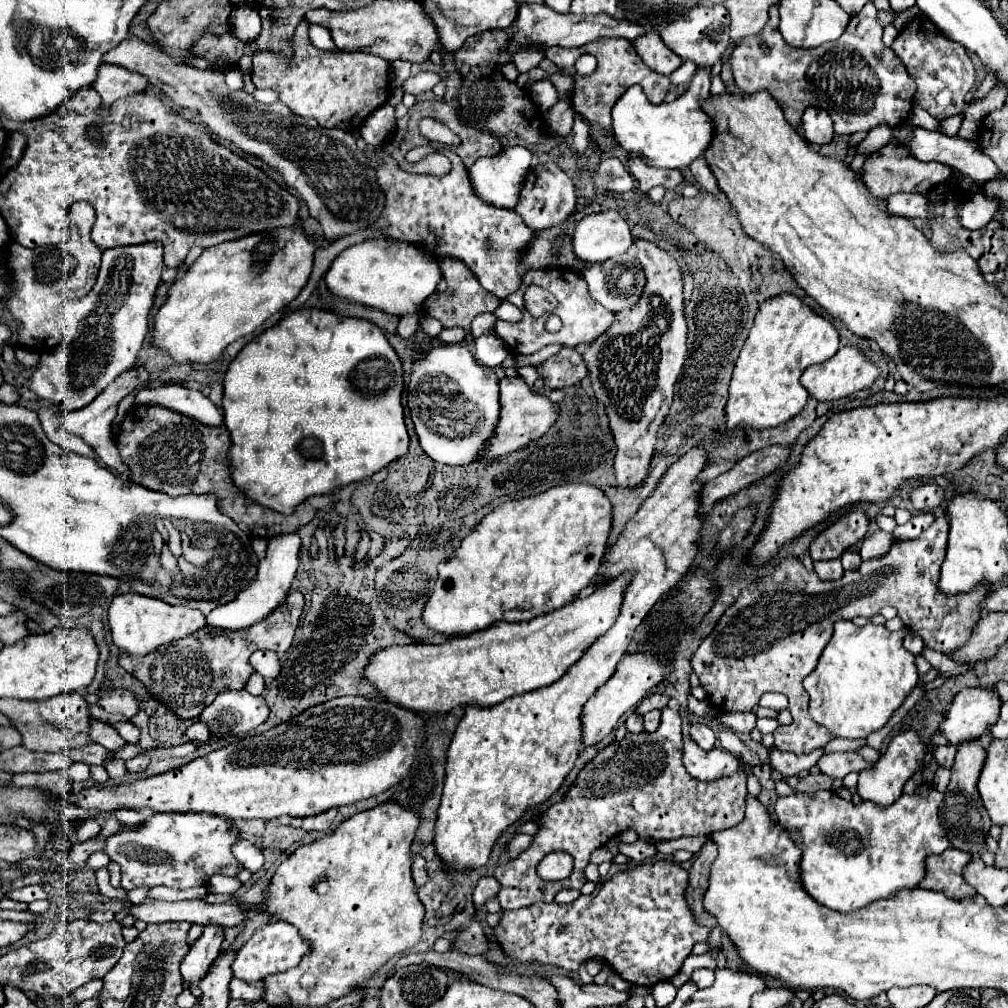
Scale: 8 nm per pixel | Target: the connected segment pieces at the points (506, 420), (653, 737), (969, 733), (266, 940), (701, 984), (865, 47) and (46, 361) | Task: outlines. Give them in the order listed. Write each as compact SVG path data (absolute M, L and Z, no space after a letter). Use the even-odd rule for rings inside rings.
M502 378L500 380L500 400L502 400L502 416L498 422L498 432L496 432L490 448L486 448L488 460L494 456L510 454L510 452L518 450L520 446L528 444L530 440L544 436L560 418L558 404L552 404L548 396L530 392L530 386L522 378Z
M672 708L662 710L662 722L654 734L640 734L640 746L626 746L616 748L616 742L610 744L606 750L602 750L592 762L584 766L584 770L574 780L570 792L558 802L552 804L544 816L540 818L540 832L534 836L534 842L528 850L524 850L516 860L508 862L506 866L496 868L494 876L502 884L498 892L498 900L504 910L518 910L524 906L532 906L536 902L552 902L554 896L564 888L580 890L586 882L584 868L590 862L590 854L604 846L612 836L618 836L626 828L634 828L640 836L640 840L646 842L660 842L660 840L672 840L682 836L710 836L716 830L724 830L730 826L736 826L744 818L744 800L746 800L746 774L738 776L726 776L722 780L714 782L700 782L692 778L684 764L682 764L682 718ZM548 852L568 852L574 858L574 870L568 878L558 882L546 882L536 874L538 862Z
M964 688L960 690L952 704L950 710L944 718L944 722L940 724L938 732L946 736L946 740L952 746L960 746L964 742L972 742L972 740L980 740L984 738L986 732L990 732L990 728L994 726L994 722L998 722L998 712L1000 712L1000 698L996 692L988 690L988 688Z
M270 922L262 926L258 932L254 932L254 936L238 950L236 960L232 964L232 974L234 978L240 978L244 982L258 982L258 980L264 980L264 976L268 974L294 968L306 952L308 952L306 942L300 938L298 930L292 924Z
M700 968L692 974L692 980L696 982L698 988L710 988L714 984L714 972L708 968Z
M868 2L856 16L852 16L844 34L818 48L792 48L778 32L778 6L770 6L770 20L762 30L762 38L744 38L730 54L730 66L736 86L742 94L770 92L780 104L790 126L800 128L802 114L808 106L824 108L834 120L836 134L870 132L886 124L896 128L908 120L914 108L916 84L906 66L882 42L882 26L876 20L876 6ZM760 40L770 48L768 54L760 50Z
M158 242L104 250L94 288L82 300L70 302L64 318L62 346L56 352L40 356L38 370L24 386L66 412L88 406L110 382L134 366L148 332L148 312L162 268L162 244Z

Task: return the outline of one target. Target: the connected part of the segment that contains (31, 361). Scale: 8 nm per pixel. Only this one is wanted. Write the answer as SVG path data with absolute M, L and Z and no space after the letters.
M23 347L15 348L17 361L25 368L36 366L39 362L39 354L35 351L26 350Z

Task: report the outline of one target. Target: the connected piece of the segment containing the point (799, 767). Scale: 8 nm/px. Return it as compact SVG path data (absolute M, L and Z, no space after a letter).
M770 748L770 764L774 770L778 770L784 778L790 778L790 776L800 776L802 772L808 772L816 762L818 758L822 756L822 750L814 750L810 754L792 754L792 752L782 752L778 748Z

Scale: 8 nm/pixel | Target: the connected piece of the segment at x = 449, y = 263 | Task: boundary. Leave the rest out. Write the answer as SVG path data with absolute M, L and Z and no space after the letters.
M440 258L438 260L440 264L440 270L442 274L446 276L446 282L448 282L448 288L442 292L442 294L432 294L424 306L422 306L422 312L440 320L444 328L462 328L466 332L466 338L464 340L472 340L472 332L470 332L470 322L476 314L480 312L494 312L500 304L500 298L494 296L492 292L486 292L480 284L478 284L478 278L470 272L470 268L466 268L466 264L462 264L462 260L458 258Z

